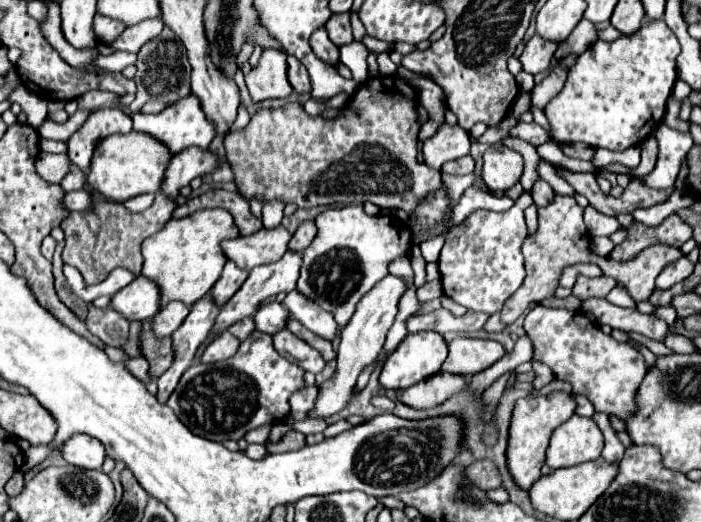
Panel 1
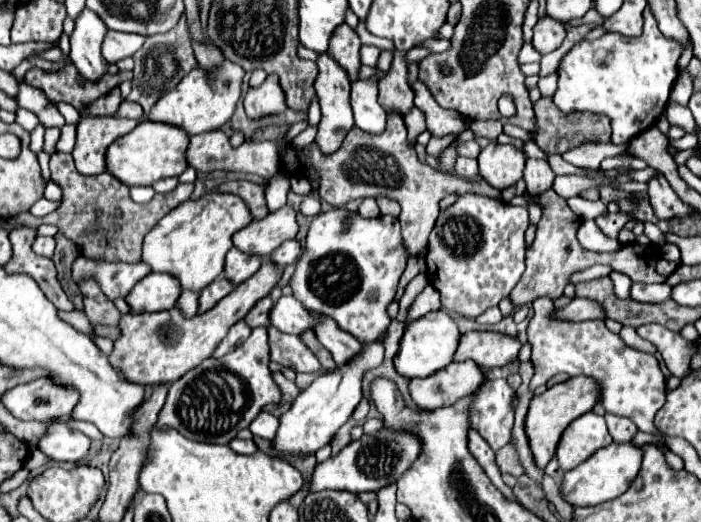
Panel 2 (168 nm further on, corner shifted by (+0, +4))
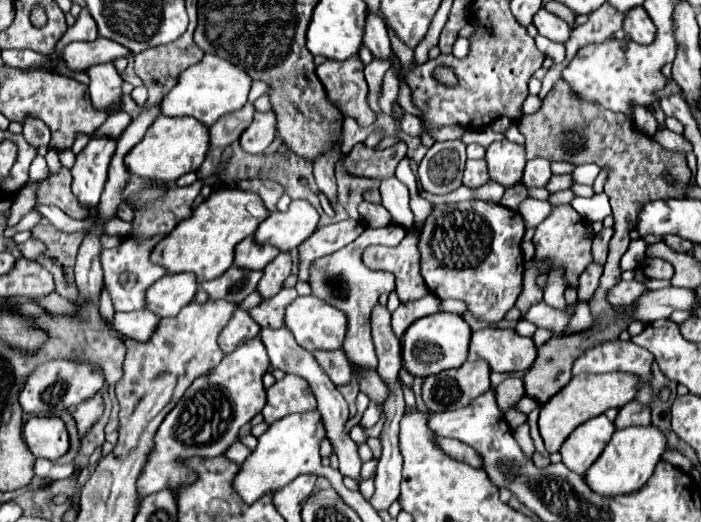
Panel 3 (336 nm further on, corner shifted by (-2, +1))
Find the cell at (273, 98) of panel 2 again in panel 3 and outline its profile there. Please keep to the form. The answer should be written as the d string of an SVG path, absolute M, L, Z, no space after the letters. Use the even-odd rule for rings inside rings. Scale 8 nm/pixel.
M256 111L250 127L240 135L240 145L248 153L262 153L276 137L276 115L274 111Z

